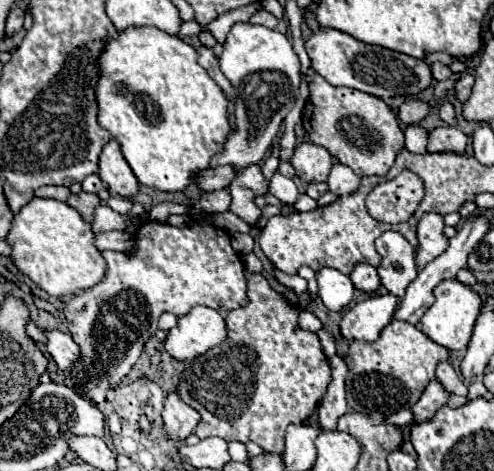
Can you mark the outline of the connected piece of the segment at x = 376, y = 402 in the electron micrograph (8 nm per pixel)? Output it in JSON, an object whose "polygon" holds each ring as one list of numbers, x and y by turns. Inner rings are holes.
{"polygon":[[392,320,382,330,382,334,376,342,368,344,368,342,354,340,350,344,350,352,348,352,350,374,346,376,348,406,356,412,366,412,366,414,370,414,374,410,380,410,382,414,394,414,394,412,398,412,398,408,412,408,418,402,418,398,422,396,426,384,434,378,436,364,442,360,448,360,448,350,444,346,432,342,422,330,418,330,412,324,402,322,402,320]]}

